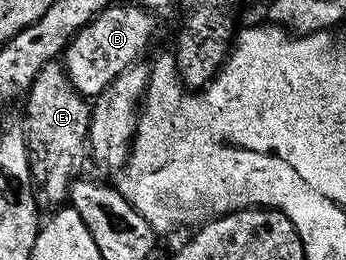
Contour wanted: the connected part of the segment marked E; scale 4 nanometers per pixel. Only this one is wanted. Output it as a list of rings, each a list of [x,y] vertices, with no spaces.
[[[57,60],[48,62],[39,72],[39,76],[35,76],[31,88],[24,95],[24,102],[23,129],[29,153],[33,198],[38,207],[57,208],[69,197],[69,187],[75,178],[73,169],[77,162],[86,161],[91,106],[70,86],[62,63]]]

